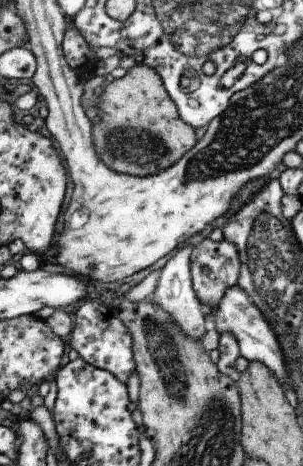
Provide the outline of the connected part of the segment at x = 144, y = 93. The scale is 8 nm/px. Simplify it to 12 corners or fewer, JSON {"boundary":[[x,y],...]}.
{"boundary":[[159,74],[110,79],[92,138],[120,174],[150,176],[197,143]]}

